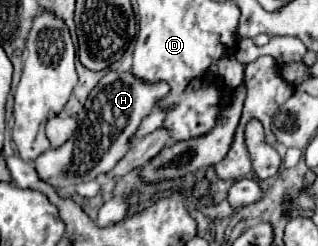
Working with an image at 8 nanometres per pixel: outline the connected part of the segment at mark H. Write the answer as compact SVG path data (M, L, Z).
M108 70L102 80L92 88L82 112L78 114L78 128L74 136L60 148L50 148L34 160L36 172L42 180L54 188L66 188L72 184L94 180L98 174L110 172L132 148L132 138L146 116L152 114L156 104L168 96L168 82L148 84L136 80L132 72Z

